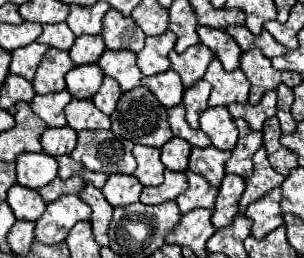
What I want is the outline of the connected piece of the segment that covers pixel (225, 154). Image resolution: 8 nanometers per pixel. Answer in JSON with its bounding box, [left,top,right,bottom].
[189,147,231,187]

